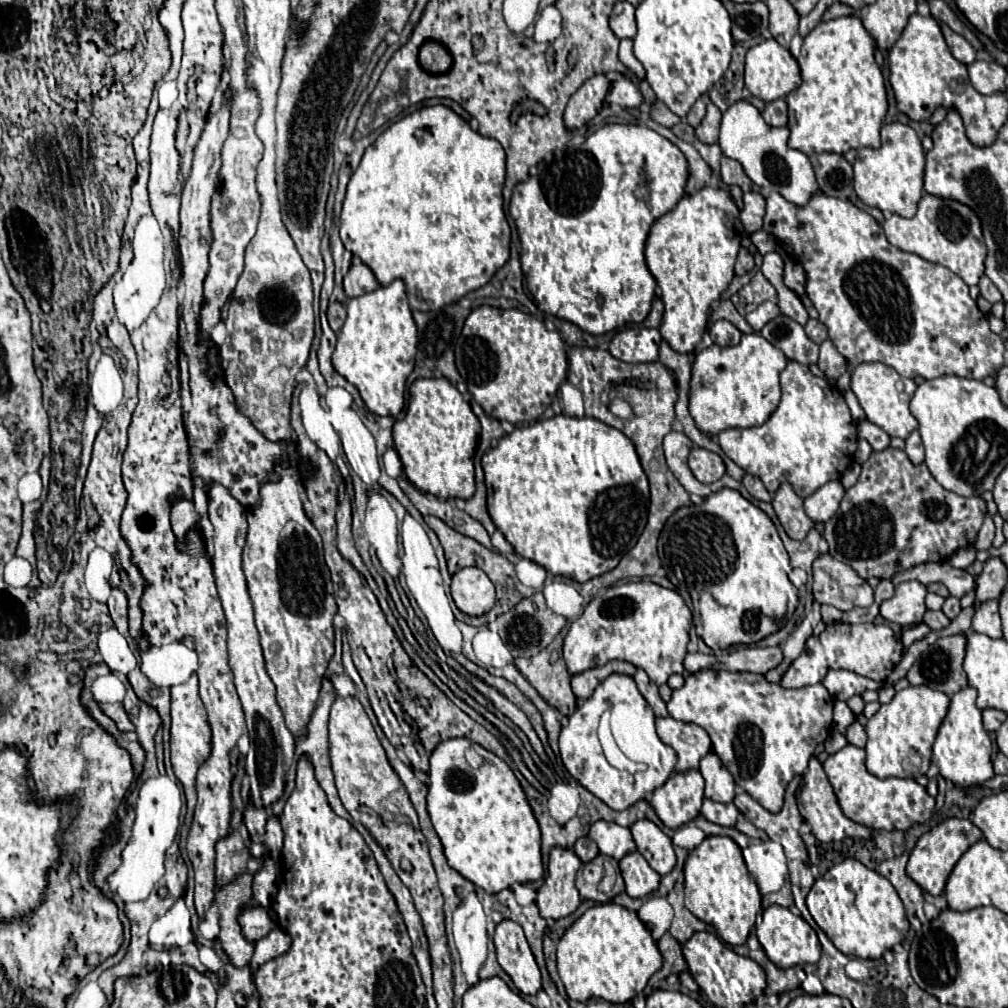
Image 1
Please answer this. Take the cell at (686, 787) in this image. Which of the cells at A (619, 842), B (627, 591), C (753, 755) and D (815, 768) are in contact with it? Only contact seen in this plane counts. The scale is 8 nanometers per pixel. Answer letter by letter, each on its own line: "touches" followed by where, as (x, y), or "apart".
A: apart
B: apart
C: apart
D: apart

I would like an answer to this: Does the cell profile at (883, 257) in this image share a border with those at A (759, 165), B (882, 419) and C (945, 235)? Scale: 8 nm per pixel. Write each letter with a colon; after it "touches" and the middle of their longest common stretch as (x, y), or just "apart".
A: touches (791, 201)
B: touches (886, 365)
C: touches (944, 267)

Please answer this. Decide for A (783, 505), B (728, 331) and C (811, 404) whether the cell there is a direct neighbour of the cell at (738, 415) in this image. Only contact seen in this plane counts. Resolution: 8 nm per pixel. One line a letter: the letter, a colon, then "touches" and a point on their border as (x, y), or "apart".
A: apart
B: touches (729, 346)
C: touches (770, 414)

